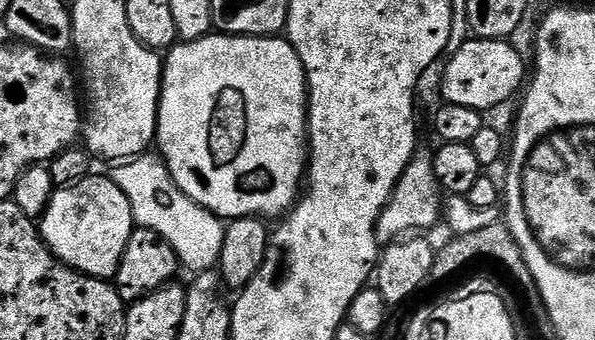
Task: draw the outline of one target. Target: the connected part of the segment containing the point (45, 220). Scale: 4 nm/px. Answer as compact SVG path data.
M88 175L65 188L58 188L54 192L49 206L45 209L45 216L40 218L39 228L46 245L60 261L72 266L73 269L80 270L89 277L113 279L116 278L117 268L123 259L123 251L127 251L127 243L133 234L135 222L131 203L124 191L113 181L112 176Z

